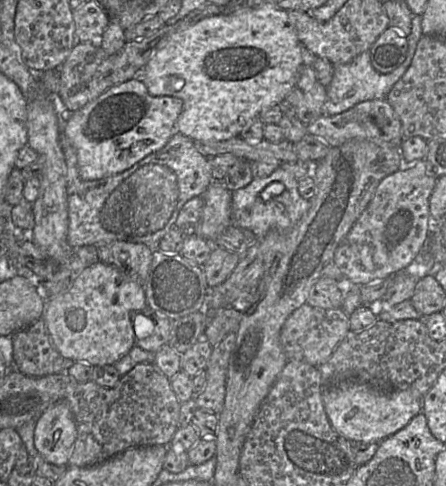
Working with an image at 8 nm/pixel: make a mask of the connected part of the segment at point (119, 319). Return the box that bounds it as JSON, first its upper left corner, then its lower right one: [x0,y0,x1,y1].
[42,261,147,366]

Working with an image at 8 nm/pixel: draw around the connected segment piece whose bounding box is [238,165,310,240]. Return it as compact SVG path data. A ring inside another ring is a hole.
M279 166L267 177L254 177L254 182L242 193L249 197L248 210L243 210L243 216L240 217L239 228L250 229L257 240L262 239L272 229L290 229L307 213L310 207L310 200L303 198L298 190L298 179L294 174L284 166ZM272 182L283 183L284 190L270 200L263 200L260 193Z

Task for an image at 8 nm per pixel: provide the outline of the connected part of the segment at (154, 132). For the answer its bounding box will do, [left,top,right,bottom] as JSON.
[62,77,182,180]

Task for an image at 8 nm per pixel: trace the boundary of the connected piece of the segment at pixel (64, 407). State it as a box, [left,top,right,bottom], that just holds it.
[34,400,76,466]

